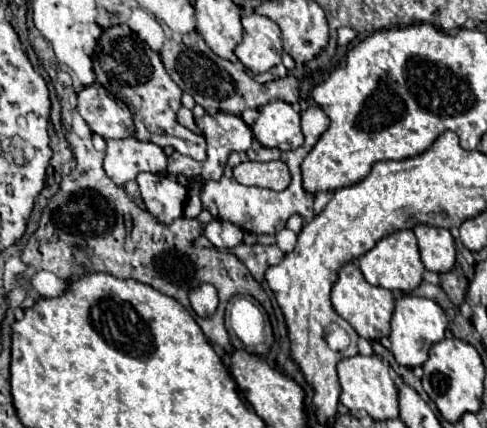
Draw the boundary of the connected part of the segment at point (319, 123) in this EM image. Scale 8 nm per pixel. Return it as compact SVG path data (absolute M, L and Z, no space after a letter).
M311 106L307 110L301 112L301 126L303 126L303 134L305 134L305 142L301 148L297 150L287 150L287 152L281 152L281 150L275 150L275 148L263 148L259 146L257 150L249 150L247 152L247 160L257 160L257 162L271 162L271 160L283 160L287 166L289 166L289 172L291 172L291 184L283 190L283 192L275 192L275 190L269 190L269 188L257 188L257 186L243 186L239 184L235 178L233 178L233 168L237 164L241 164L245 158L241 154L231 154L229 156L229 162L225 166L225 174L219 182L207 182L203 178L191 178L191 180L197 180L197 182L203 182L203 190L201 190L201 202L203 202L203 208L209 210L209 214L213 218L219 218L219 220L227 220L235 226L239 226L241 230L249 230L249 232L255 232L255 234L277 234L285 228L287 220L293 216L293 214L299 214L303 218L303 224L311 222L313 220L313 196L307 194L303 190L303 182L301 182L301 162L303 158L311 152L311 148L315 146L315 142L319 140L319 136L327 130L329 126L329 118L323 114L323 110L319 106Z

